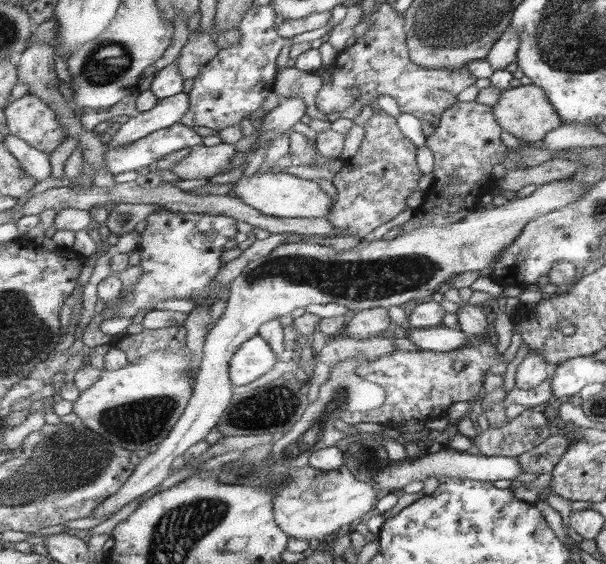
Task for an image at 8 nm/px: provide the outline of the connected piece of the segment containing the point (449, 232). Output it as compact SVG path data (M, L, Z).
M576 180L553 181L537 187L529 196L510 200L506 204L496 206L489 210L478 208L472 213L468 213L466 218L446 226L422 226L422 228L410 232L410 234L398 234L393 240L376 240L374 242L361 241L358 245L351 243L350 249L338 251L328 245L302 243L284 243L278 246L272 253L259 257L256 261L249 263L246 269L230 285L230 295L227 299L227 306L224 314L214 323L214 327L206 336L205 352L201 363L201 370L197 376L197 383L194 386L192 397L185 409L185 413L172 429L169 437L158 446L154 453L145 460L140 461L135 473L129 481L114 496L111 496L98 508L94 510L93 518L103 518L120 511L122 507L134 501L137 497L146 495L148 491L158 488L173 473L171 463L176 457L183 458L184 454L194 445L206 439L210 431L218 428L218 423L222 415L226 415L229 405L235 396L235 385L230 379L230 360L241 348L243 343L259 335L259 329L268 322L279 317L300 313L307 310L312 304L340 304L349 310L363 310L374 308L386 308L391 305L410 307L413 303L419 302L427 294L442 289L447 279L454 274L464 273L464 271L480 271L484 267L492 268L501 257L501 253L517 241L526 228L526 225L547 213L558 211L578 201L587 194L587 189Z

